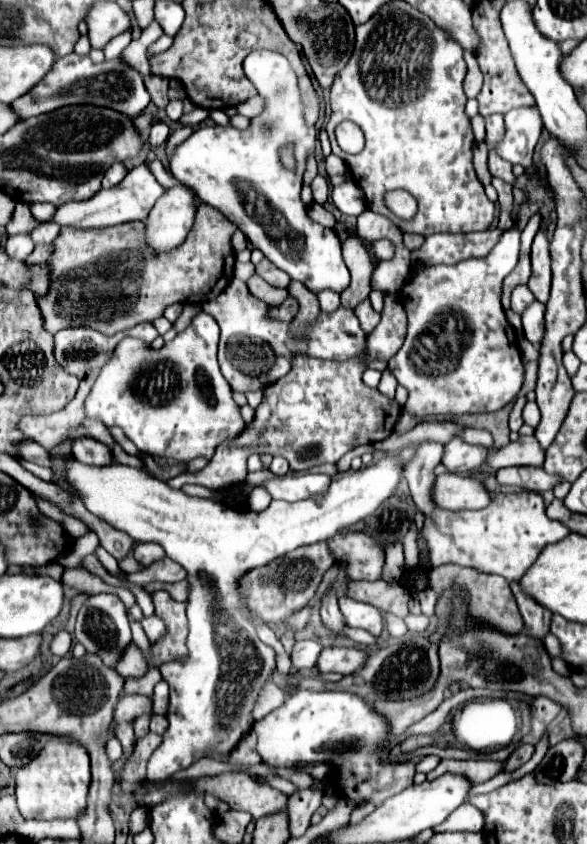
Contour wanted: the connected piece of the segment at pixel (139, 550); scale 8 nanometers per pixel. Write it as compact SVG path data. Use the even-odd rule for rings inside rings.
M138 543L134 549L134 559L144 567L152 565L154 561L160 561L162 557L166 557L164 549L160 545L154 545L154 543Z

